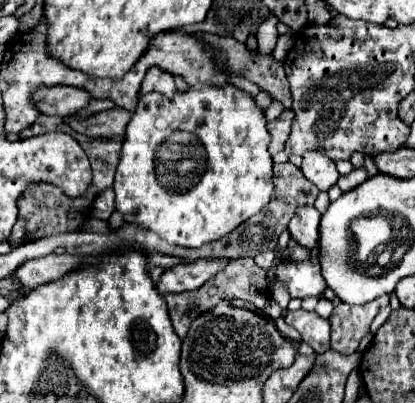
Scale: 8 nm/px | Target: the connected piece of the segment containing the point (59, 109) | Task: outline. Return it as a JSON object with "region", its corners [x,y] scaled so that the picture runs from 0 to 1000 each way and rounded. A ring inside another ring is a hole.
{"region":[[[140,211],[140,216],[92,226],[82,236],[82,251],[106,285],[169,290],[169,285],[188,280],[193,270],[202,270],[222,251],[222,236],[212,236],[212,226],[202,226],[193,216]]]}

